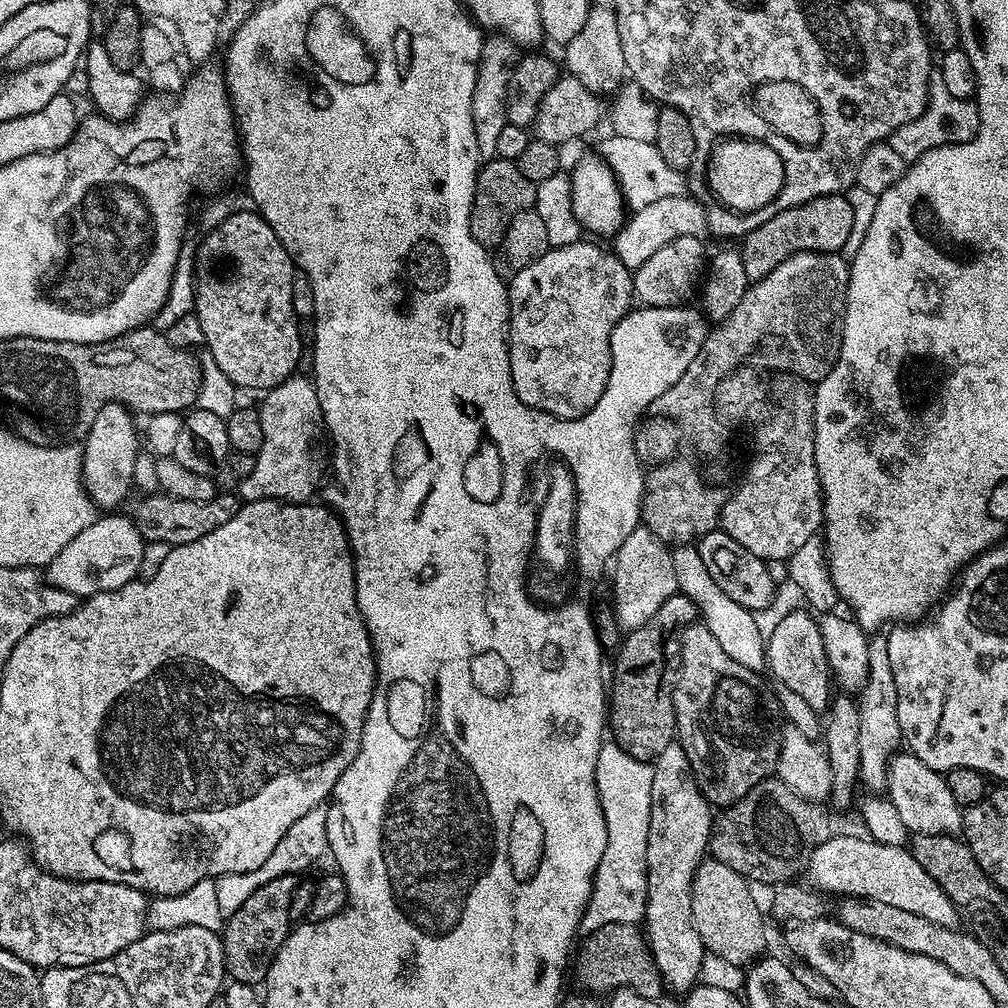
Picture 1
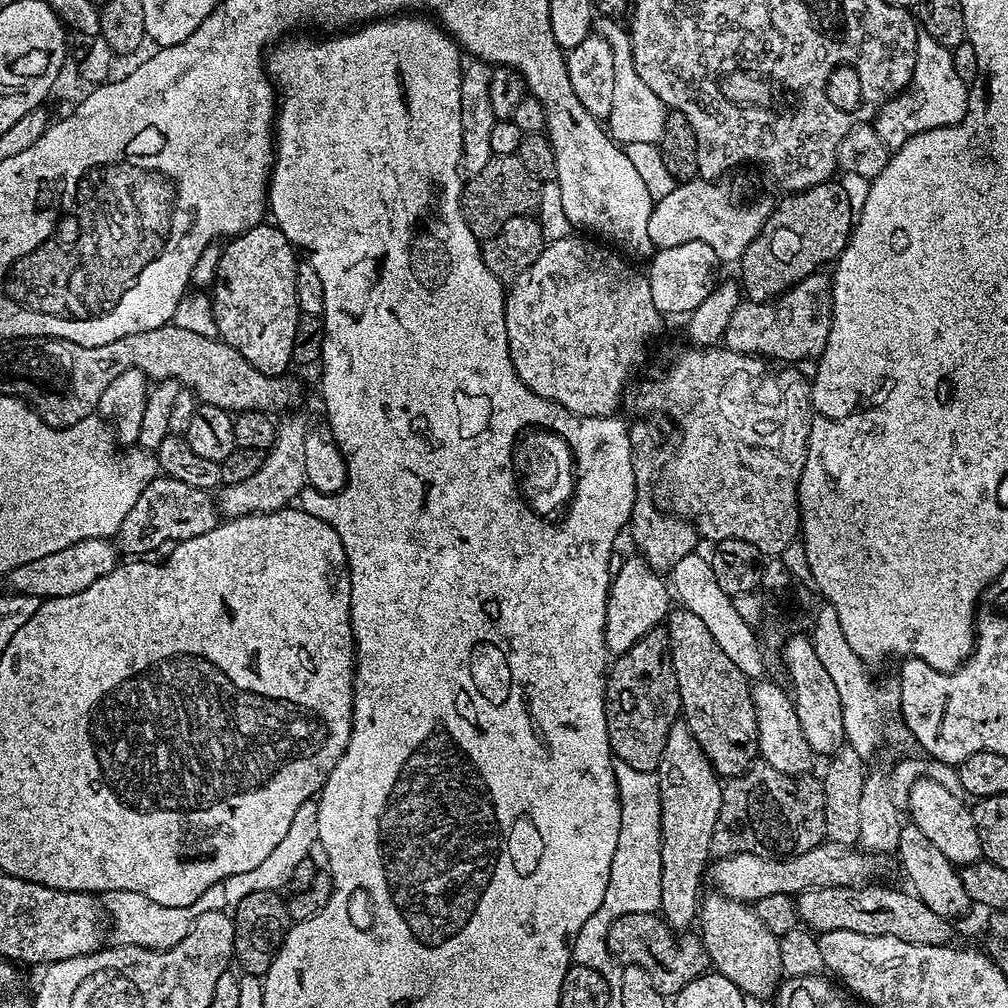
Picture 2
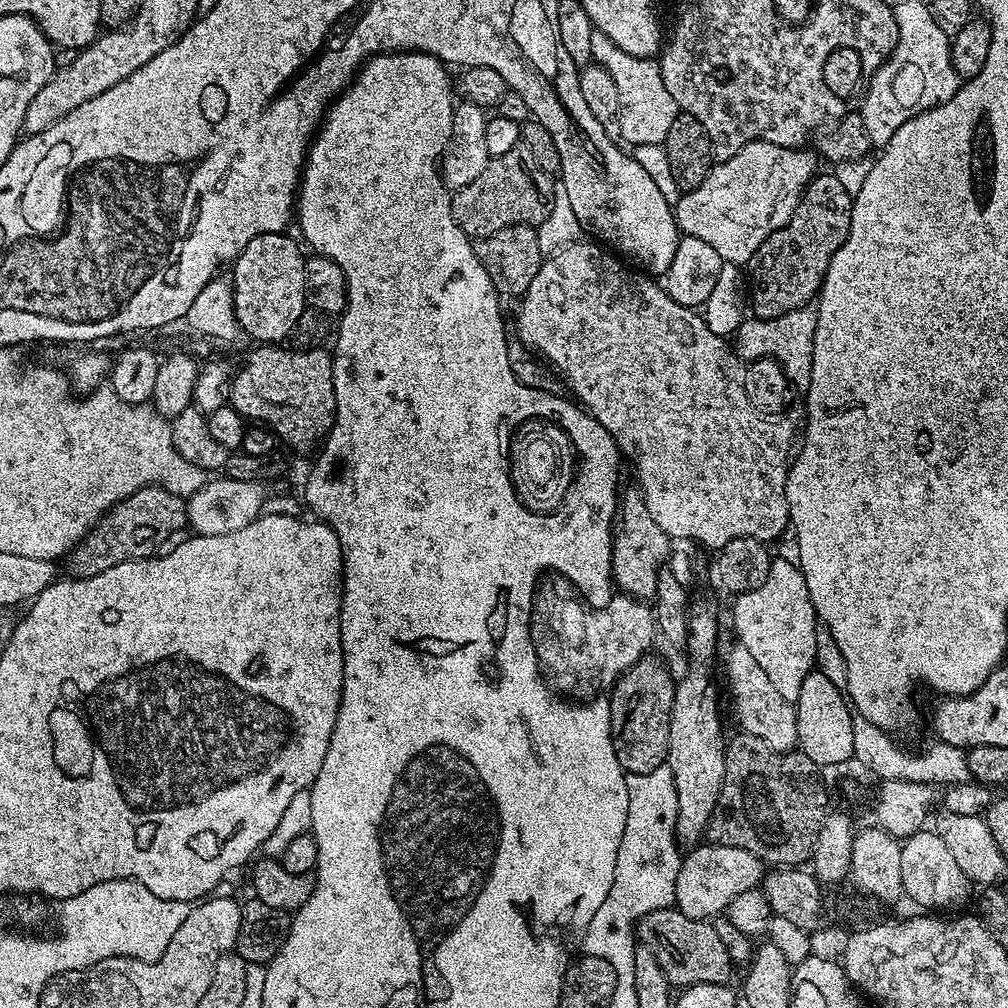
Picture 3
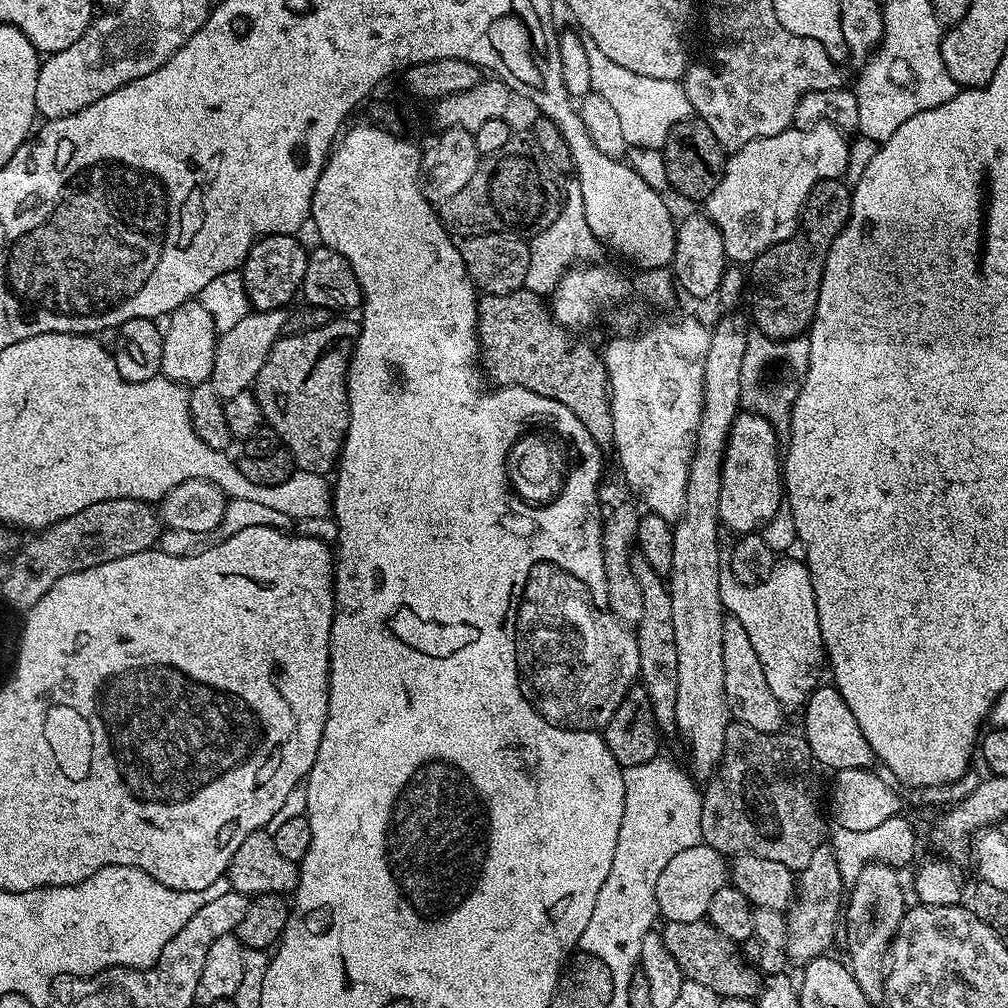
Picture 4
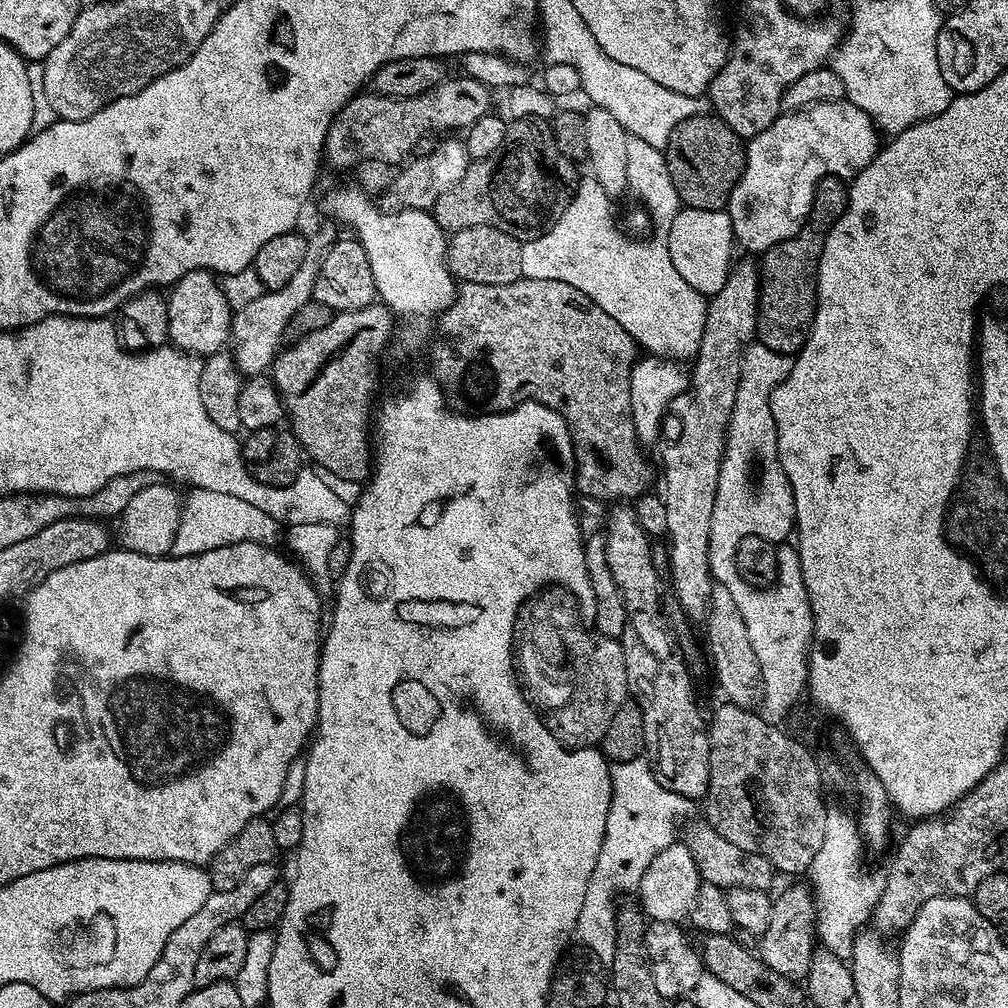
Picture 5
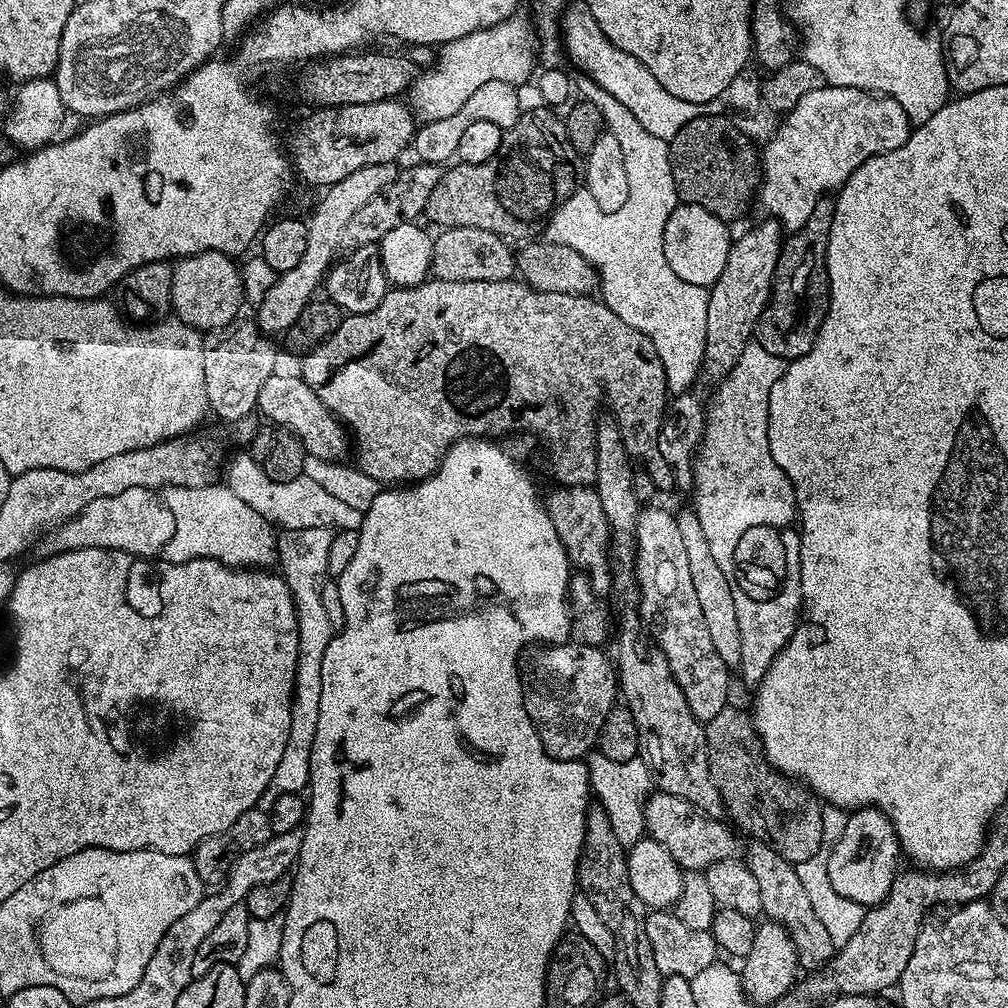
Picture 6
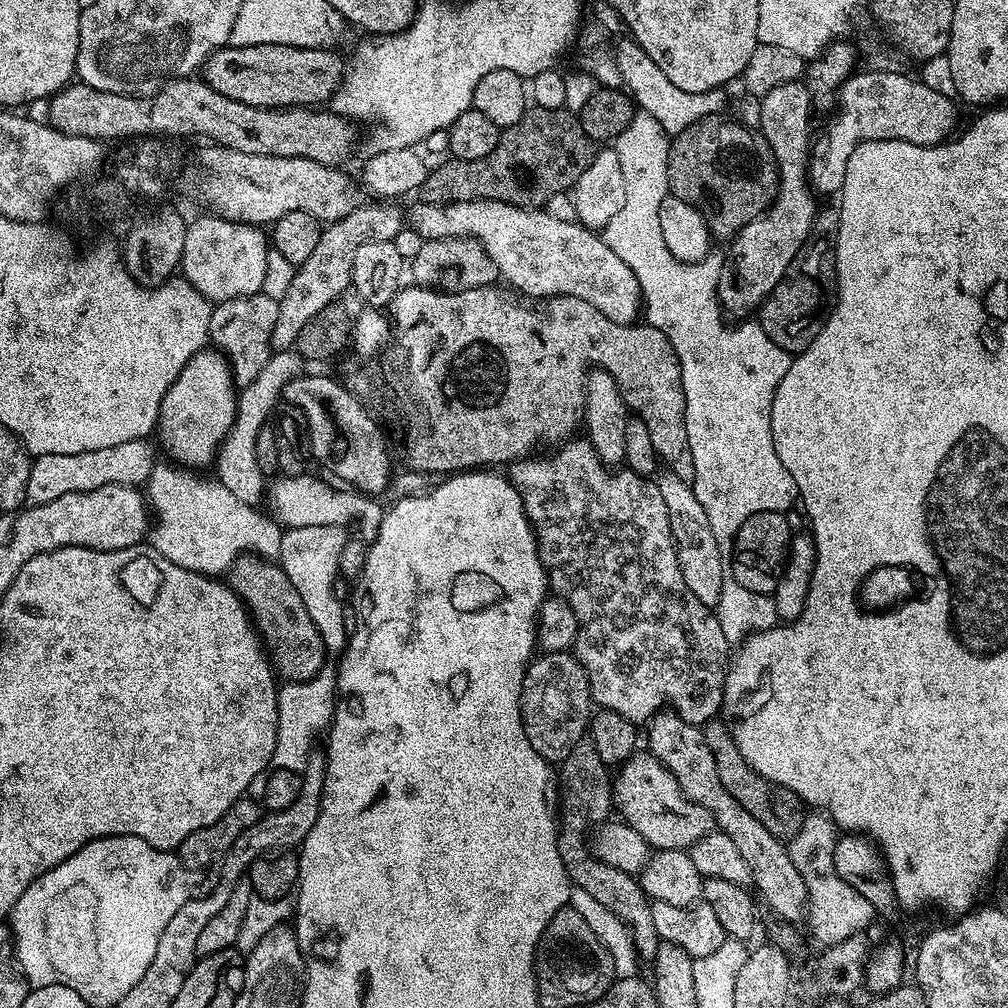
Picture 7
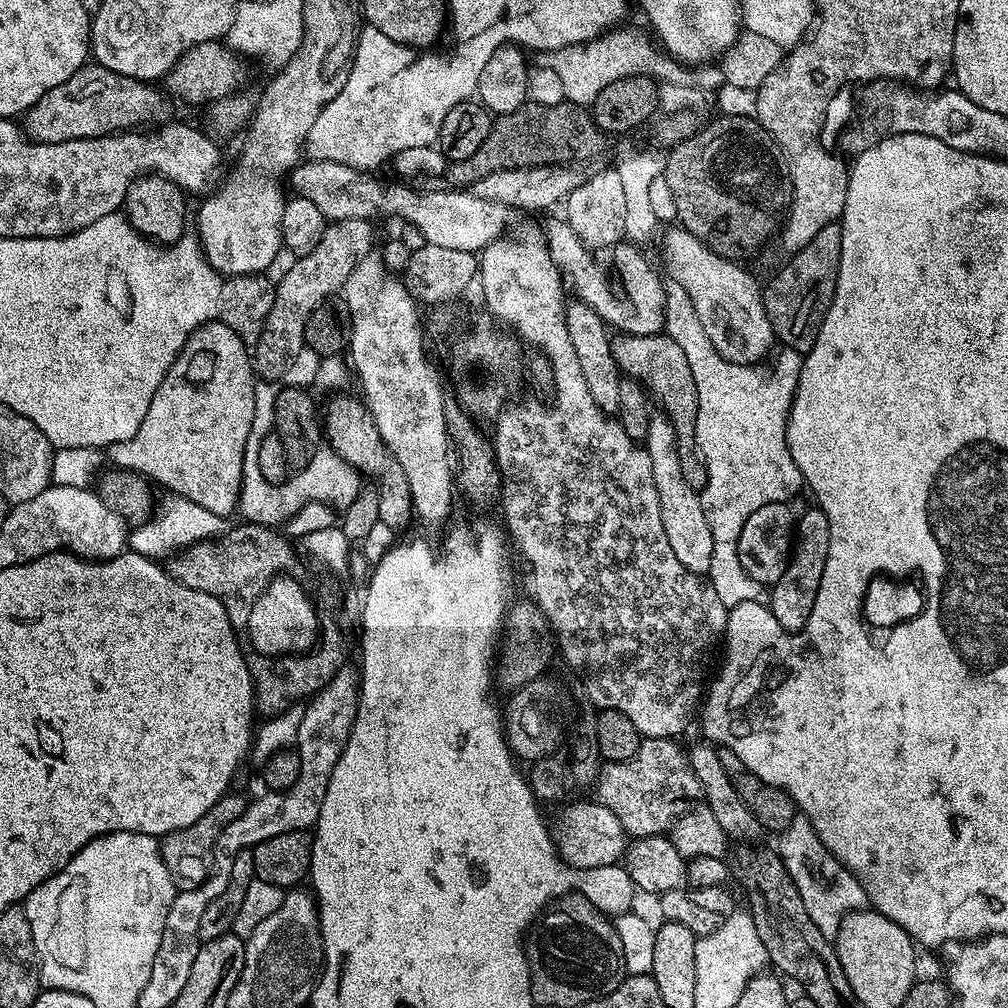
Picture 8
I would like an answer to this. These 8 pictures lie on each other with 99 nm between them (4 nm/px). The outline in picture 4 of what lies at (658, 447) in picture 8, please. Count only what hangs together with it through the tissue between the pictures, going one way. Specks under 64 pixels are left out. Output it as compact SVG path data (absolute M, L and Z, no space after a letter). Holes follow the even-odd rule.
M725 619L722 626L722 663L726 674L726 702L731 719L738 724L754 726L754 730L778 732L785 727L786 710L774 698L770 685L766 682L766 673L762 671L762 662L754 654L754 646L746 635L742 622Z

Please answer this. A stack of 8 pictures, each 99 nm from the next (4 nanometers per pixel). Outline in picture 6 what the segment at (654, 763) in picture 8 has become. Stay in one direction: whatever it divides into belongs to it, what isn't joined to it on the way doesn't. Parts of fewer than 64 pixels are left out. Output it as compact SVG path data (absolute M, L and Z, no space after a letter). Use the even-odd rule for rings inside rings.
M656 790L649 795L644 806L644 821L647 835L662 842L681 869L689 872L704 872L714 862L731 860L737 855L736 840L731 830L723 824L723 819L707 816L690 802L669 792Z

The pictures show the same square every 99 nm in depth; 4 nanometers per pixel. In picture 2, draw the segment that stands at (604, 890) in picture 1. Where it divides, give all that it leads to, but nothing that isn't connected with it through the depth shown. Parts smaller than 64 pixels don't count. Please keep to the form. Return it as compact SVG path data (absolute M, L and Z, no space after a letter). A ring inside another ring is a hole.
M613 759L612 769L620 799L614 860L610 862L610 882L602 906L582 922L582 930L570 941L570 956L582 966L598 969L608 980L609 988L622 986L622 968L608 945L610 926L622 914L656 912L662 898L662 854L660 853L660 778L656 772L634 770L626 762Z

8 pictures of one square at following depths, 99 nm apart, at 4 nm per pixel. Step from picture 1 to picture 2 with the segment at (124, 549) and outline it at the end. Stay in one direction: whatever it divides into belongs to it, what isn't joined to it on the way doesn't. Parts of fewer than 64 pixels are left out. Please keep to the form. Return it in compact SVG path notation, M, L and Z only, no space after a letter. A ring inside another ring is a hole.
M111 539L83 540L74 546L66 546L66 550L58 550L58 554L46 554L46 558L34 558L34 562L13 568L6 576L7 587L37 598L78 594L78 590L86 590L86 586L98 582L98 578L110 574L117 563L118 549Z

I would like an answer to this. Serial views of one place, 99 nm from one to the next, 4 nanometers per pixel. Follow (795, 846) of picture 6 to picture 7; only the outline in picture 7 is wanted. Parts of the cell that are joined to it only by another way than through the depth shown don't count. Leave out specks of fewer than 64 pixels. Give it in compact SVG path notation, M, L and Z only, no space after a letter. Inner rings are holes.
M717 718L708 721L702 728L706 746L710 746L710 754L714 754L714 766L718 766L718 778L722 778L722 786L726 786L726 790L730 790L730 794L734 794L734 798L738 798L738 802L742 802L742 806L746 806L746 810L750 810L750 814L754 814L754 818L758 818L758 822L762 822L762 826L770 830L770 834L777 836L781 842L791 840L792 836L798 834L804 821L804 801L784 784L770 782L762 778L762 774L755 772L746 758L742 758L732 737L731 727L723 722L725 723L723 719Z

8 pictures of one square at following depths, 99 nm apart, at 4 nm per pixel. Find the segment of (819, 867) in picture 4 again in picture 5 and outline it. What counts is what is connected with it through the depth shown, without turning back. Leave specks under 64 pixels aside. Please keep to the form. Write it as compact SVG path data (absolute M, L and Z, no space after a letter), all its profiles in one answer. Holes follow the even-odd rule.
M807 883L792 884L779 897L773 899L772 909L770 910L770 926L766 926L766 934L759 937L758 955L766 962L766 966L775 972L785 973L789 980L800 982L805 979L810 970L812 953L818 948L818 913L816 910L815 895Z

